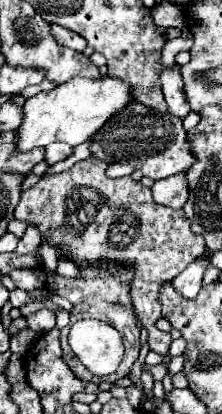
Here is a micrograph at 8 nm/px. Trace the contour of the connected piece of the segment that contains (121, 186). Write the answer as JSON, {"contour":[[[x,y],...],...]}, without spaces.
{"contour":[[[98,159],[78,161],[70,171],[44,177],[34,187],[20,195],[16,219],[40,227],[42,237],[58,249],[60,257],[86,261],[120,261],[136,263],[136,277],[132,281],[132,303],[142,327],[148,331],[148,345],[152,351],[166,355],[172,341],[170,333],[156,327],[160,319],[158,289],[164,281],[172,281],[184,267],[206,251],[204,239],[190,231],[190,221],[182,209],[168,209],[154,203],[148,187],[130,177],[110,179],[104,175],[106,163]]]}

